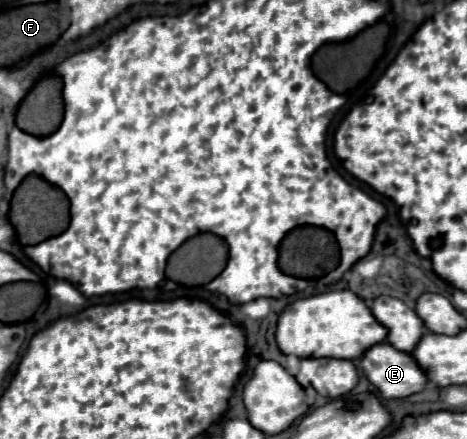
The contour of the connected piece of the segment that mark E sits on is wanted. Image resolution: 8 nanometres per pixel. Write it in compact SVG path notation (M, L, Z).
M377 343L369 347L359 359L357 367L385 399L409 397L419 393L427 383L425 371L413 363L413 357L393 349L389 343Z

